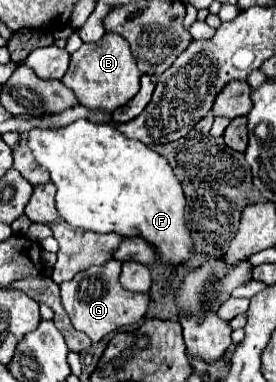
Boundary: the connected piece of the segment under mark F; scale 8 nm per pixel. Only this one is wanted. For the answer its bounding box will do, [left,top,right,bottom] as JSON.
[28,120,194,268]

